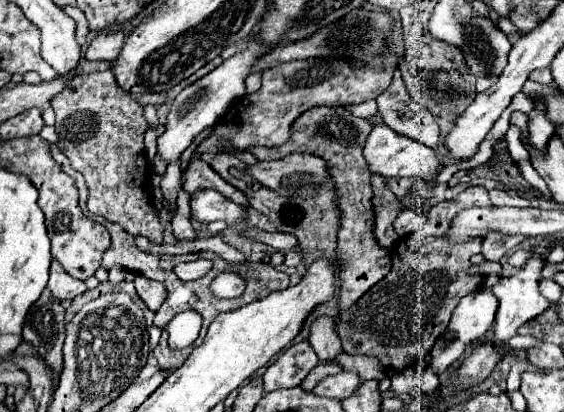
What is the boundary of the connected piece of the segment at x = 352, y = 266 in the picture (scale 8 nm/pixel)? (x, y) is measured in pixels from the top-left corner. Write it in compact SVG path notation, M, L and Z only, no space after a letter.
M317 106L307 112L303 112L291 126L291 138L283 146L251 146L251 152L257 160L279 160L281 156L287 156L291 152L301 154L313 154L327 162L327 172L331 176L331 184L337 192L335 202L339 204L341 222L339 222L339 234L337 234L337 258L341 266L341 298L339 306L341 310L347 310L351 304L357 302L359 296L363 296L373 284L383 280L391 270L391 258L389 252L383 250L375 236L373 236L373 208L371 208L371 184L369 184L369 170L363 158L363 146L373 130L369 120L355 118L351 112L347 112L341 106L329 108L329 106Z

